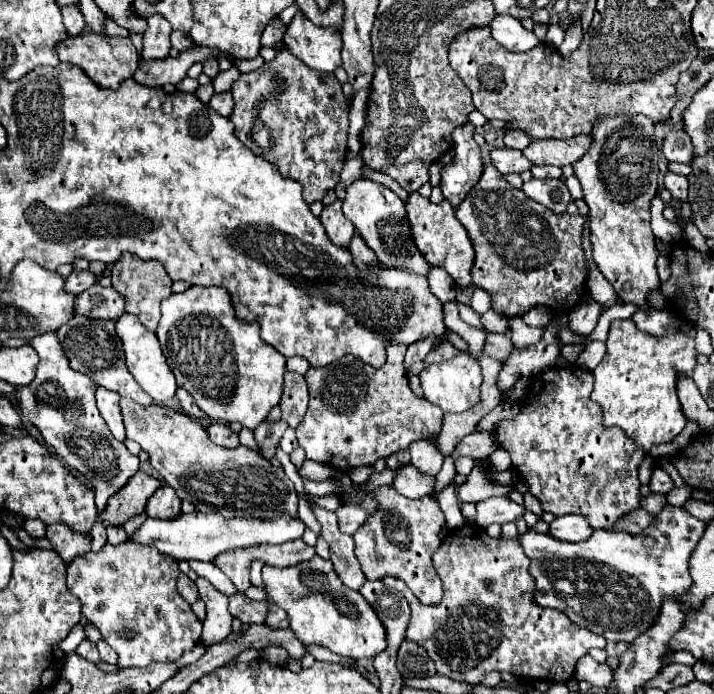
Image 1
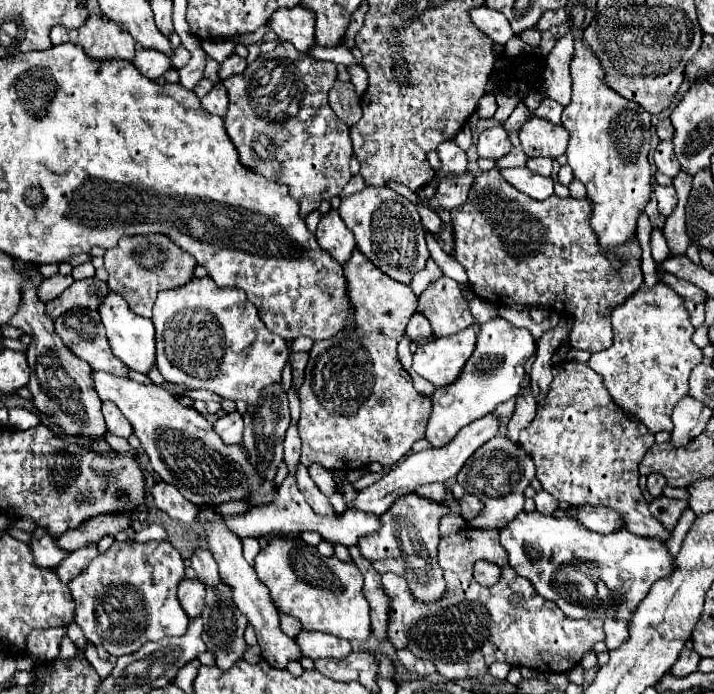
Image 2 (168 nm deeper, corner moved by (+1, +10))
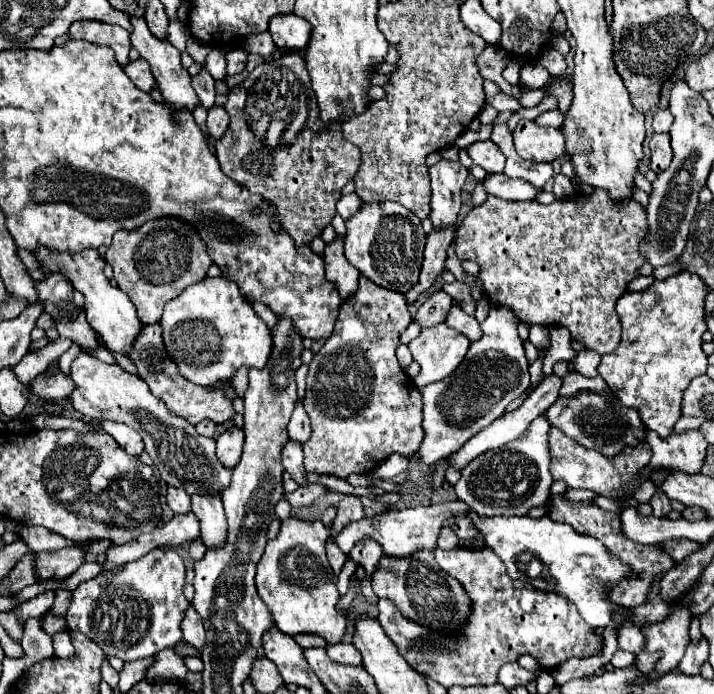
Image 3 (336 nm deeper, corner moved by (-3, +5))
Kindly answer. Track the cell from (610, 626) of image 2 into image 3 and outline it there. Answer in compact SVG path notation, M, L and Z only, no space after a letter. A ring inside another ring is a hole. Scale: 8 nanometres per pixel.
M622 625L618 631L618 647L630 653L640 653L644 649L644 633L634 625Z

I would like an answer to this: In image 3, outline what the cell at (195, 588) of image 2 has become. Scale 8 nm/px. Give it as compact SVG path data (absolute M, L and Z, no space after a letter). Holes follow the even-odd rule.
M188 607L186 617L182 621L182 633L184 633L184 641L192 647L196 647L198 651L202 651L206 647L206 631L204 625L200 621L200 615L194 613L192 607Z

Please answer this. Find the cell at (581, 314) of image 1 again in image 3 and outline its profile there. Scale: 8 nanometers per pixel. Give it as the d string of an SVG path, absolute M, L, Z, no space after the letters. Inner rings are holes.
M536 417L518 441L502 445L502 449L492 449L476 457L462 469L460 481L454 485L458 501L466 503L472 511L482 517L494 515L526 515L528 509L544 505L550 497L552 475L550 475L550 447L548 447L550 423L546 417Z

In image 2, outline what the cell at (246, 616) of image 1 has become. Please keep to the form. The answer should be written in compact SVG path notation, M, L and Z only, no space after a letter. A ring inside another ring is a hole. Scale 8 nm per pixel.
M200 510L196 520L204 528L204 534L208 538L208 548L214 554L214 560L218 562L222 582L226 586L230 586L230 590L232 590L232 600L234 600L236 608L247 617L249 622L252 622L252 626L256 630L262 658L274 668L286 668L286 664L290 660L300 660L302 654L300 654L296 642L280 630L278 610L274 608L274 602L270 600L268 588L258 580L254 568L248 566L248 562L242 556L242 540L238 536L234 536L232 532L228 532L228 528L222 524L222 516L218 516L212 510Z

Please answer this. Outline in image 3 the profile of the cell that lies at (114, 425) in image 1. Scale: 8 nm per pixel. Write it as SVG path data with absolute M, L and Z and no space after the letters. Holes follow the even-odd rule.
M102 421L102 427L106 433L110 433L118 445L122 449L126 449L126 453L138 457L142 451L144 451L144 443L142 443L142 437L130 429L128 425L122 425L122 423L112 423L112 421Z

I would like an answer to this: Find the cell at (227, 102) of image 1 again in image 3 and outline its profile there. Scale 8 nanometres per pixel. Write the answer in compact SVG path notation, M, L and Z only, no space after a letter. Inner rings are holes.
M212 107L212 109L208 111L208 121L206 121L206 125L208 125L210 135L212 135L216 141L224 135L224 131L228 129L228 123L230 123L230 117L228 117L228 113L226 113L224 107Z

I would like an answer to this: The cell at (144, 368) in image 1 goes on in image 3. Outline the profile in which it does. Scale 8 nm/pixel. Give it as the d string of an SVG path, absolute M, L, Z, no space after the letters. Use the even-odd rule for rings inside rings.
M34 249L32 255L40 263L40 271L48 275L62 273L72 283L72 287L84 295L84 311L86 311L86 317L90 319L92 329L102 335L102 339L108 343L110 349L128 355L136 335L142 329L142 323L136 317L136 309L130 303L128 295L106 279L104 257L100 257L96 249L86 249L80 253L48 253L48 249Z

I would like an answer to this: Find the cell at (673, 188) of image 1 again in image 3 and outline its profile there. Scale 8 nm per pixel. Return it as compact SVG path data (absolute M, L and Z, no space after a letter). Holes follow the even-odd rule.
M654 133L650 139L650 153L652 153L652 171L664 171L672 161L672 147L668 133Z

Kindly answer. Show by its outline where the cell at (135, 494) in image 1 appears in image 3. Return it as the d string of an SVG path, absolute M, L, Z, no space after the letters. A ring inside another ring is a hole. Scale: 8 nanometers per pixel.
M80 547L72 549L60 549L60 551L42 551L38 555L38 581L44 579L54 579L54 581L64 581L70 577L76 567L84 563L84 551Z

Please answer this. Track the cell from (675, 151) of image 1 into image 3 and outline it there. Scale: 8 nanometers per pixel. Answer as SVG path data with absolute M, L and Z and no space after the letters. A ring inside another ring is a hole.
M658 109L654 115L652 115L652 127L656 133L668 133L670 125L672 125L672 113L668 109Z

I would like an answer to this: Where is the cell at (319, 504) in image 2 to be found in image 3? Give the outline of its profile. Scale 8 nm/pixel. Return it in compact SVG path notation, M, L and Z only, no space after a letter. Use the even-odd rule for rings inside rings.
M286 441L286 445L282 447L282 465L284 469L292 475L292 479L298 483L298 485L308 485L306 479L304 479L304 455L302 455L302 445L298 445L296 441Z

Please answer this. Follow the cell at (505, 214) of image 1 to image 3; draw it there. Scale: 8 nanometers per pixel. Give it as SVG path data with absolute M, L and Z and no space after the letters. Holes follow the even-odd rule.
M594 189L592 195L574 195L574 199L560 199L560 201L552 201L550 205L540 205L536 201L522 201L522 203L514 203L514 201L502 201L500 197L494 197L494 195L488 195L488 199L474 207L466 217L464 221L460 223L460 227L456 229L456 257L458 259L470 259L470 261L476 261L480 265L480 281L484 283L484 289L486 293L490 295L490 301L492 303L500 303L500 305L506 305L510 307L516 317L522 321L522 323L530 323L530 325L562 325L566 329L570 329L572 337L576 341L580 341L582 345L586 345L588 349L600 353L600 355L606 355L606 353L612 353L618 343L620 343L620 321L618 321L618 313L614 309L618 297L626 291L626 285L638 277L638 269L640 269L640 261L638 257L642 257L638 253L638 243L640 239L646 235L646 211L644 207L630 199L630 201L610 201L610 193L606 193L606 189Z

